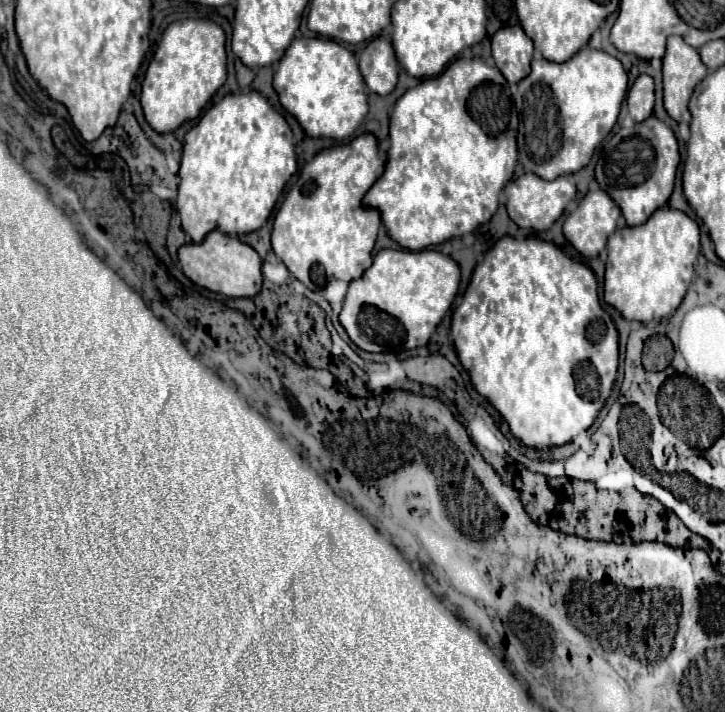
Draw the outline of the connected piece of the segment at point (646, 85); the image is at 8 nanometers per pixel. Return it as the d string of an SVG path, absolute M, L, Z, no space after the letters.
M639 75L637 81L631 85L627 93L627 109L633 121L641 123L643 119L651 117L653 113L653 103L655 103L655 85L649 75Z

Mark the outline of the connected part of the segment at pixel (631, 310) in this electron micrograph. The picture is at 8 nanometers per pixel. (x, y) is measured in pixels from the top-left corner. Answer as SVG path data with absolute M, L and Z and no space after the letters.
M661 207L645 225L617 229L607 241L607 269L603 299L613 305L623 319L649 323L671 317L681 305L695 275L699 255L699 227L683 211Z

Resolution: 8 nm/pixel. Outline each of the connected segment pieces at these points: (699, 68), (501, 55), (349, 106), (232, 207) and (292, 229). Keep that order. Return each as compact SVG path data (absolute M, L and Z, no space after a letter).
M671 35L667 39L667 53L663 57L663 103L671 119L677 123L691 121L687 109L695 85L707 75L697 49L687 45L683 37Z
M521 25L499 29L491 39L491 47L495 65L509 83L519 83L529 75L533 41L525 35Z
M295 39L287 53L280 60L279 69L275 72L273 87L279 95L279 101L287 113L291 113L303 131L309 137L331 137L331 139L347 139L355 133L355 129L361 125L361 121L367 115L367 89L359 71L359 65L351 51L347 51L343 45L339 45L333 39Z
M257 91L245 95L225 95L223 101L207 109L201 121L185 135L177 197L183 231L193 239L193 243L201 243L213 229L221 229L227 235L257 231L269 219L283 187L296 171L297 157L291 129L287 121L267 103L267 99Z
M361 135L347 145L323 149L301 169L297 183L287 191L283 205L275 215L271 247L275 255L285 263L289 273L305 287L315 289L315 283L311 281L313 265L321 265L325 269L325 279L339 279L345 283L359 279L363 271L371 265L371 251L375 245L377 231L381 227L381 217L375 209L365 209L361 205L361 199L369 191L369 187L381 177L383 169L385 159L379 157L377 139L373 135Z

